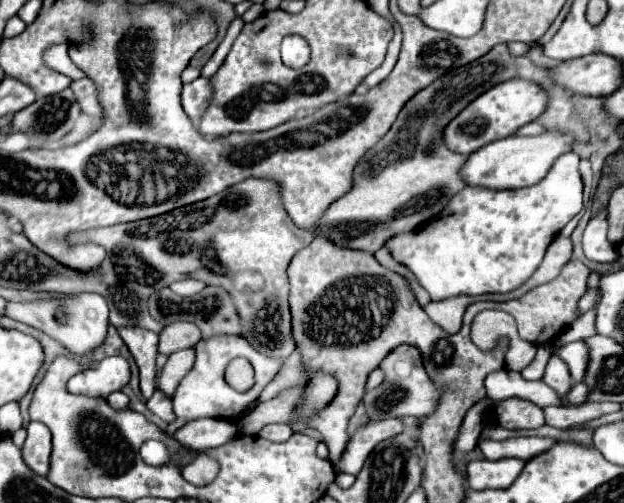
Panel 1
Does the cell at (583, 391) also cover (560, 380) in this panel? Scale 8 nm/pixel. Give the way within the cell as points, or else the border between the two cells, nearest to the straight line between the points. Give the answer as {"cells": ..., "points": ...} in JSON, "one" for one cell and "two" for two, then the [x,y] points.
{"cells":"two","points":[[570,406],[570,403],[568,401],[568,393],[571,391],[571,388],[574,386],[574,383]]}

